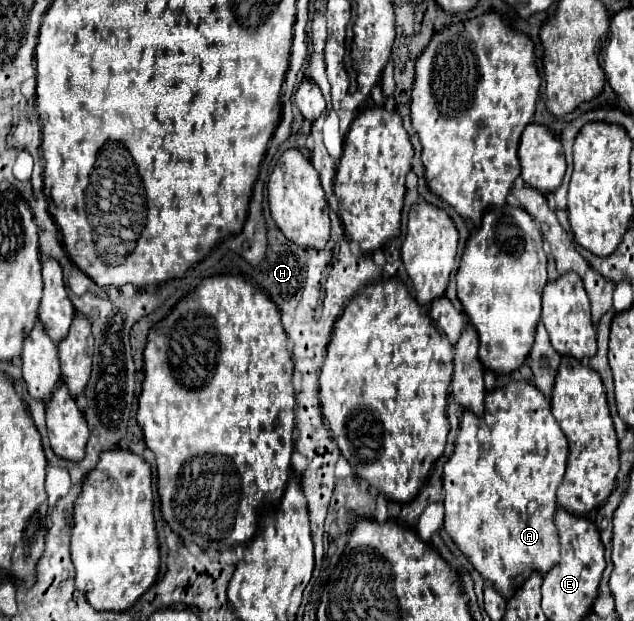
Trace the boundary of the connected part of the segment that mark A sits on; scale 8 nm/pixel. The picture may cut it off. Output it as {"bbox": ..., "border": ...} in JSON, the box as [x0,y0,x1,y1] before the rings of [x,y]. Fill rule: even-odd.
{"bbox":[443,381,567,599],"border":[[[511,381],[505,387],[487,391],[483,415],[463,413],[453,455],[443,471],[445,531],[471,559],[473,567],[491,581],[505,599],[523,585],[531,571],[547,573],[559,559],[559,537],[553,525],[553,513],[557,509],[555,491],[563,479],[567,455],[567,439],[551,413],[549,399],[529,381]],[[531,499],[537,503],[533,513],[527,509]]]}

